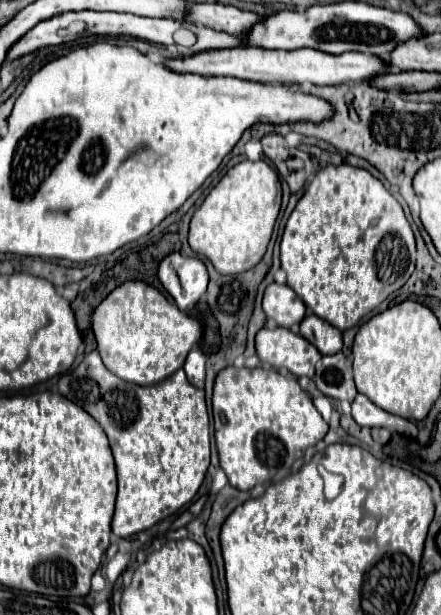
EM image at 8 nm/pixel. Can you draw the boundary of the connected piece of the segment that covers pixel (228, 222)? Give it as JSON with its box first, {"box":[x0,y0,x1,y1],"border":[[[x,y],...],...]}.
{"box":[189,161,281,275],"border":[[[243,161],[231,167],[195,211],[189,245],[207,257],[221,275],[237,275],[255,267],[267,249],[281,207],[281,183],[265,161]]]}

